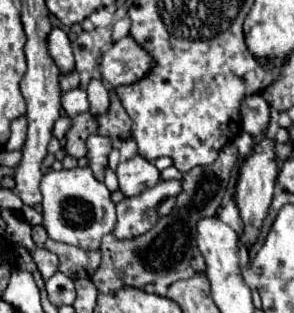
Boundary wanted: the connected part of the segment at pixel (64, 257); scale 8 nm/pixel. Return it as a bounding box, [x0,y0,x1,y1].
[46,239,100,279]

